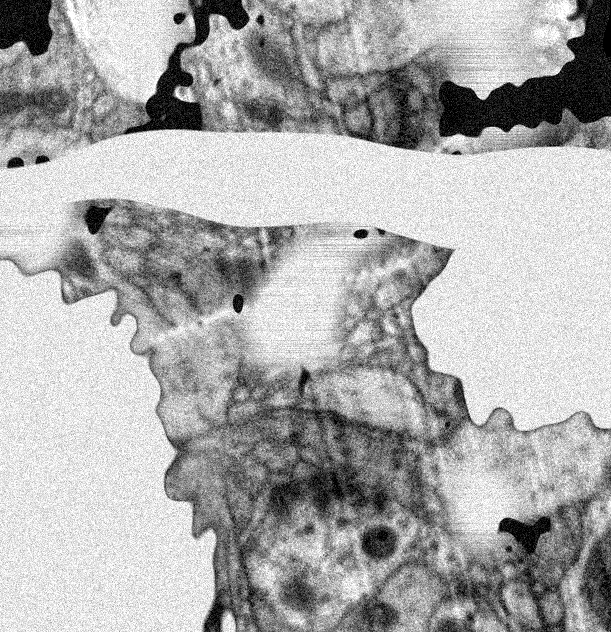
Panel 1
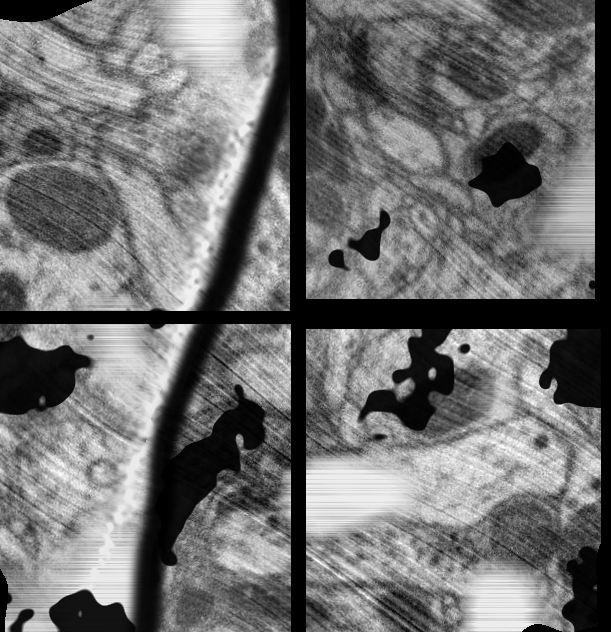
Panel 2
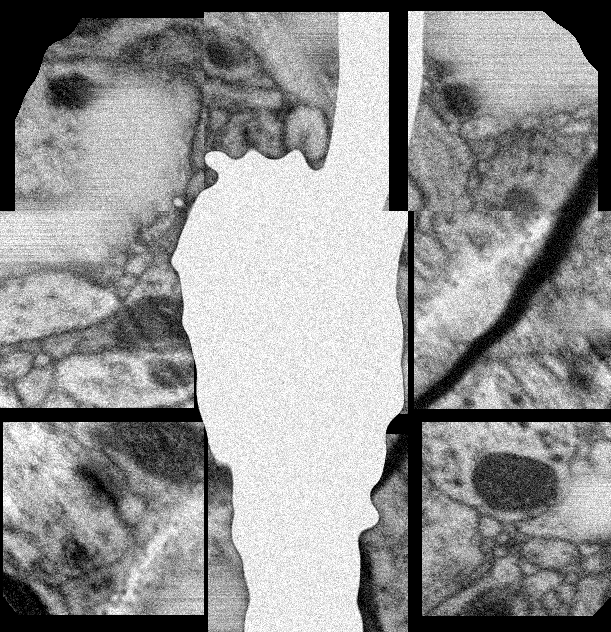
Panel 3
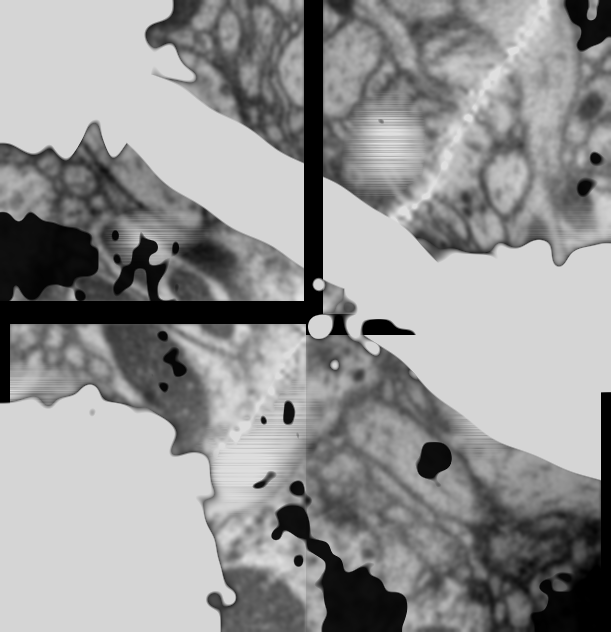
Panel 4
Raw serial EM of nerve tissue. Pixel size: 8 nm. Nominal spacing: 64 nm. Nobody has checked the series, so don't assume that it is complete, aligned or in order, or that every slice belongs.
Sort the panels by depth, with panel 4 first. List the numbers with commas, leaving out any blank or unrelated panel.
4, 3, 1, 2

